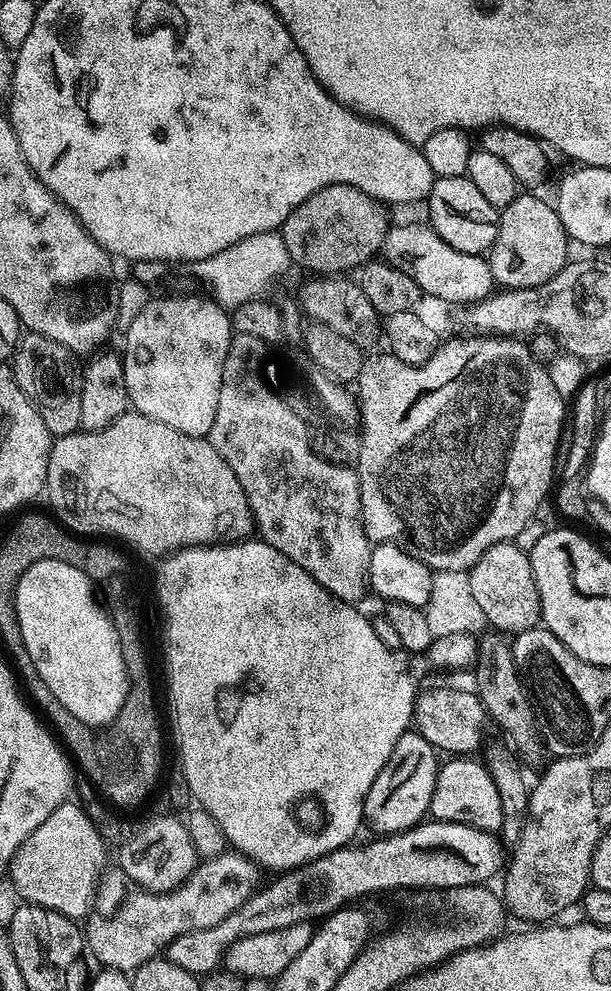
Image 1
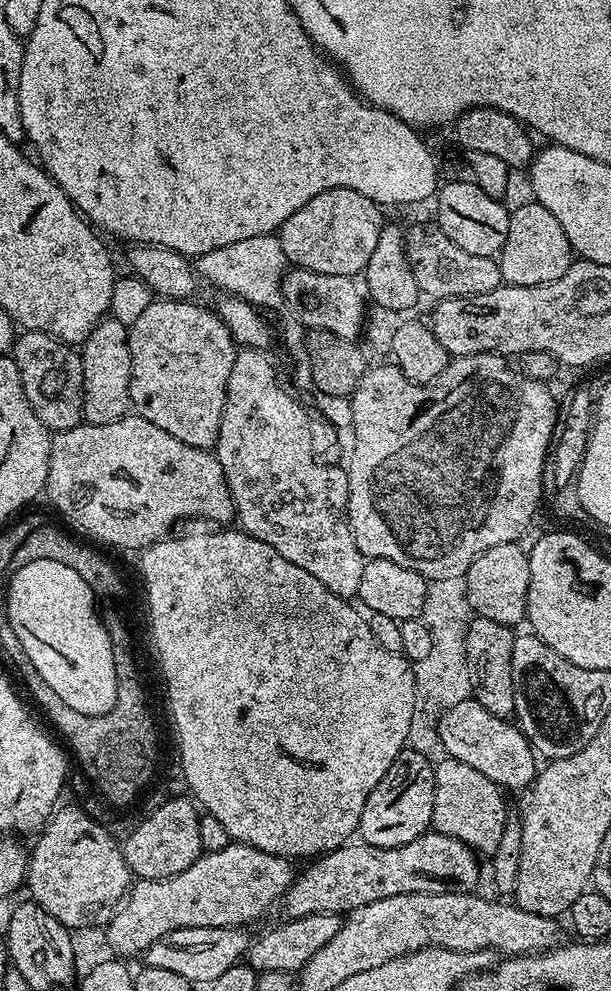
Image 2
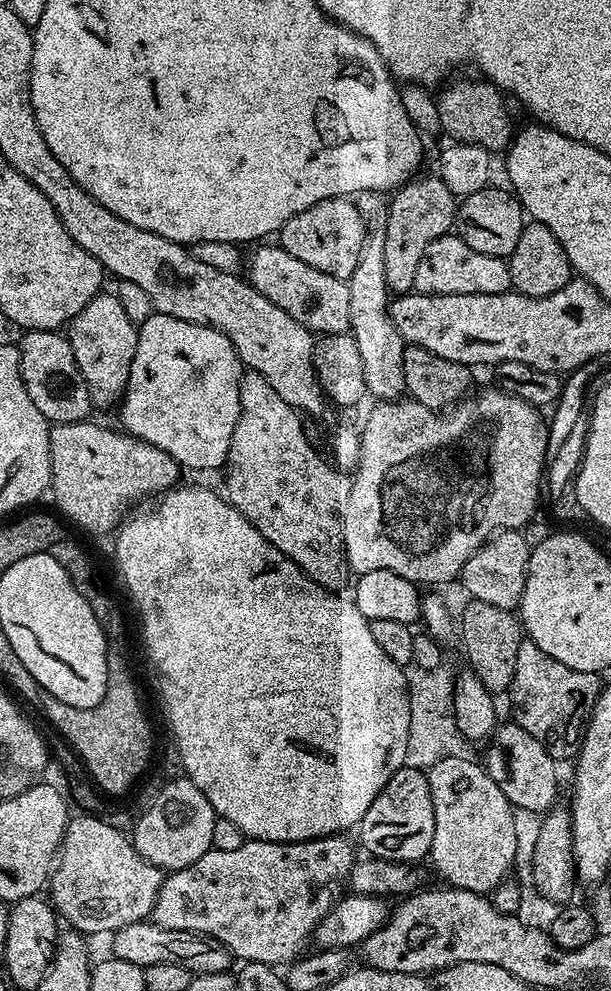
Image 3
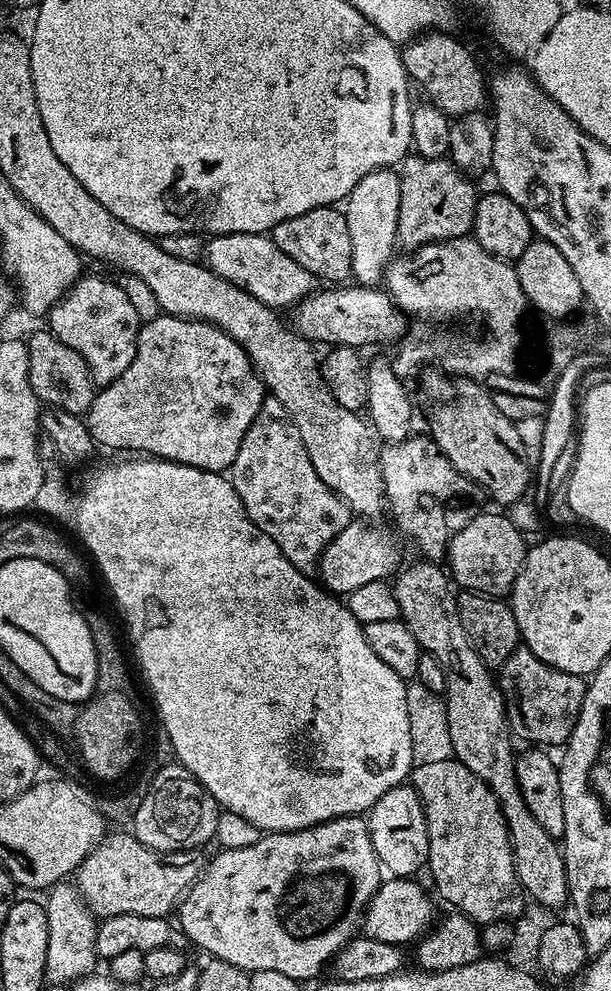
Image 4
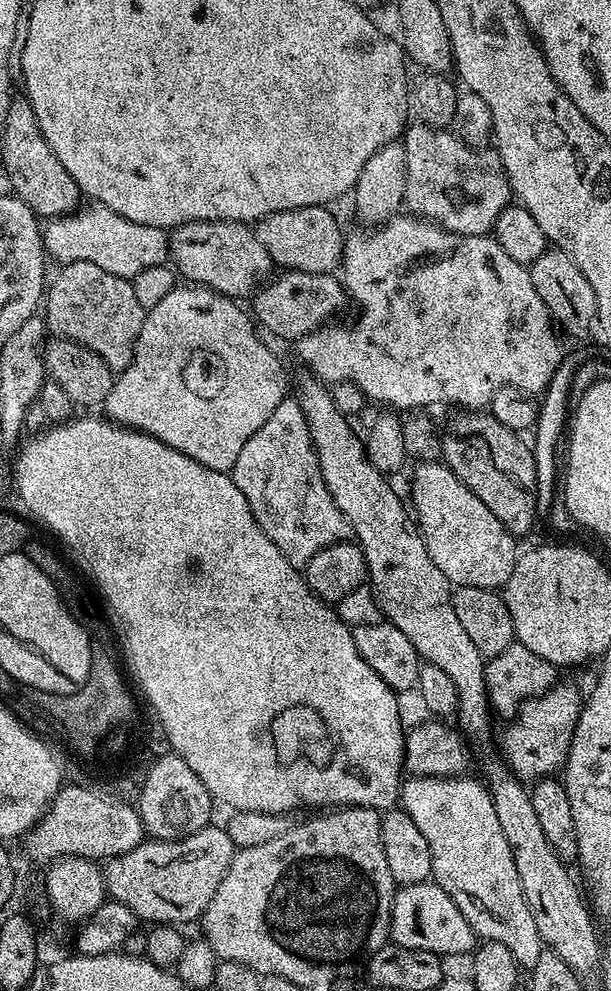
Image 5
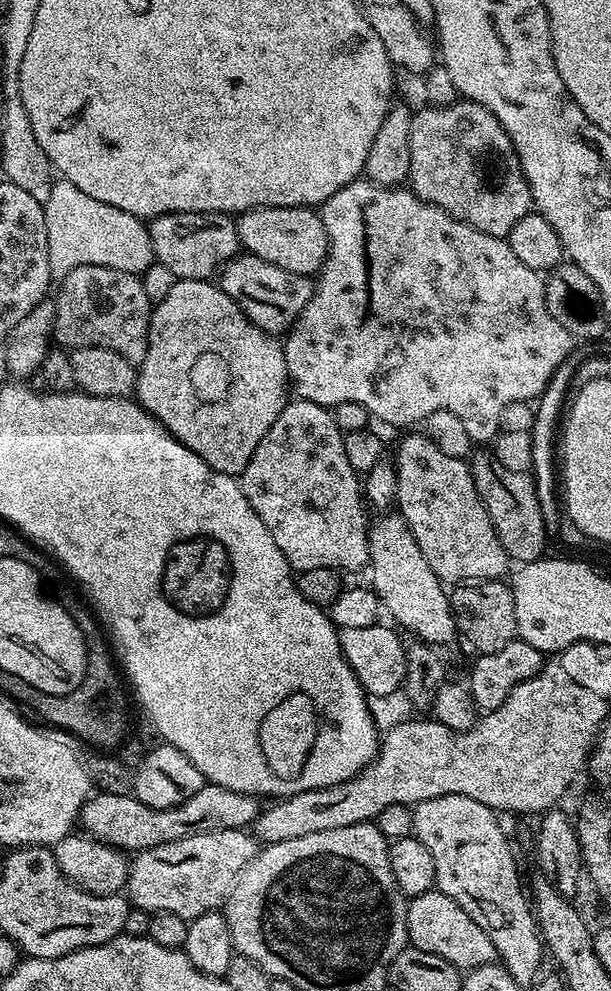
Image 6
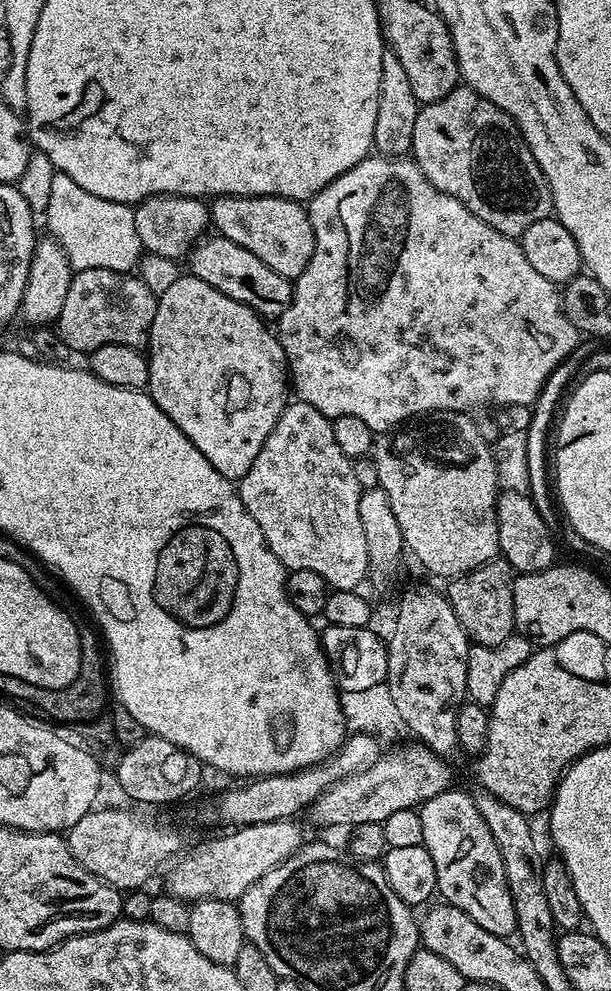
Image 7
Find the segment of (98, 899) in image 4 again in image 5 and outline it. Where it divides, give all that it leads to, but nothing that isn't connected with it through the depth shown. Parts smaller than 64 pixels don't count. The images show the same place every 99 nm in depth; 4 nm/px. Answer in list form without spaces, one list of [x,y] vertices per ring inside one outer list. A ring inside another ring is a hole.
[[[216,827],[203,828],[181,840],[152,838],[138,845],[134,850],[111,857],[102,868],[107,895],[129,908],[141,921],[152,920],[148,922],[153,925],[185,926],[184,924],[190,923],[191,920],[199,921],[203,917],[210,898],[214,898],[222,878],[226,878],[234,851],[227,827]]]

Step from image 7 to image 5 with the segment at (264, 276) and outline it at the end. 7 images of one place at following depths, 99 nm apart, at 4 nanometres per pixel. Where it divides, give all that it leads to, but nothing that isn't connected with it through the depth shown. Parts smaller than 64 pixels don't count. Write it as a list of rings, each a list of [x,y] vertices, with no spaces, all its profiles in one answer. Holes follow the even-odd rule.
[[[284,270],[275,278],[261,283],[252,300],[252,312],[255,323],[268,332],[281,336],[284,340],[295,342],[311,332],[325,327],[333,319],[335,312],[340,312],[346,304],[346,289],[339,275],[323,272],[297,272]],[[277,279],[277,280],[276,280]],[[256,315],[256,316],[255,316]],[[332,316],[332,317],[331,317]],[[260,323],[260,324],[259,324]]]

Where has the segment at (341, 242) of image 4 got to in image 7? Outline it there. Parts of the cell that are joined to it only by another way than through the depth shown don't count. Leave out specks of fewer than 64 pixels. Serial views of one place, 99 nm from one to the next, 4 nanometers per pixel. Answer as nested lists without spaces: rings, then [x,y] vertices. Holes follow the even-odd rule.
[[[217,196],[210,211],[211,225],[219,235],[238,242],[254,258],[262,258],[270,270],[278,270],[293,282],[306,270],[310,254],[314,254],[314,226],[310,226],[307,207],[301,201],[281,196]]]

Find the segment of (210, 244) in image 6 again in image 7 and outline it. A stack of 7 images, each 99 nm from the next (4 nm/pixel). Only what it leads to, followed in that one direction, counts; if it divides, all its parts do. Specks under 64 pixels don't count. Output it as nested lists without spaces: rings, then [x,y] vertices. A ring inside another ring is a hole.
[[[151,196],[135,205],[133,216],[143,251],[149,256],[177,262],[183,261],[183,256],[185,259],[205,239],[212,223],[209,205],[195,196]]]

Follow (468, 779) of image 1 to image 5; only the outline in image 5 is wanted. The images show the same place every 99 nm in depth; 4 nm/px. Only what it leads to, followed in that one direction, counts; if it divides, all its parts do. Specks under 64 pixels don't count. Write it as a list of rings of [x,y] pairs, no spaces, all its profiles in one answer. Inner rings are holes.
[[[464,774],[409,775],[408,781],[399,785],[398,800],[404,803],[402,810],[414,818],[414,826],[422,830],[426,846],[430,846],[434,883],[454,898],[454,906],[462,910],[481,941],[506,946],[517,965],[531,970],[542,950],[538,926],[534,926],[534,914],[530,914],[530,906],[522,894],[518,866],[514,866],[510,842],[502,834],[492,795],[481,781],[479,784],[468,778]]]

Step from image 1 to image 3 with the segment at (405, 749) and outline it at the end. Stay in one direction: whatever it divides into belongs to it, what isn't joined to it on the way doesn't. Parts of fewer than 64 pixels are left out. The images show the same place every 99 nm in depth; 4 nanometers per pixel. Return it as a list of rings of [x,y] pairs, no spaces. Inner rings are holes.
[[[399,768],[382,786],[378,798],[370,802],[370,810],[360,819],[360,844],[369,857],[412,864],[429,855],[434,838],[434,806],[430,798],[428,777],[416,768]]]

